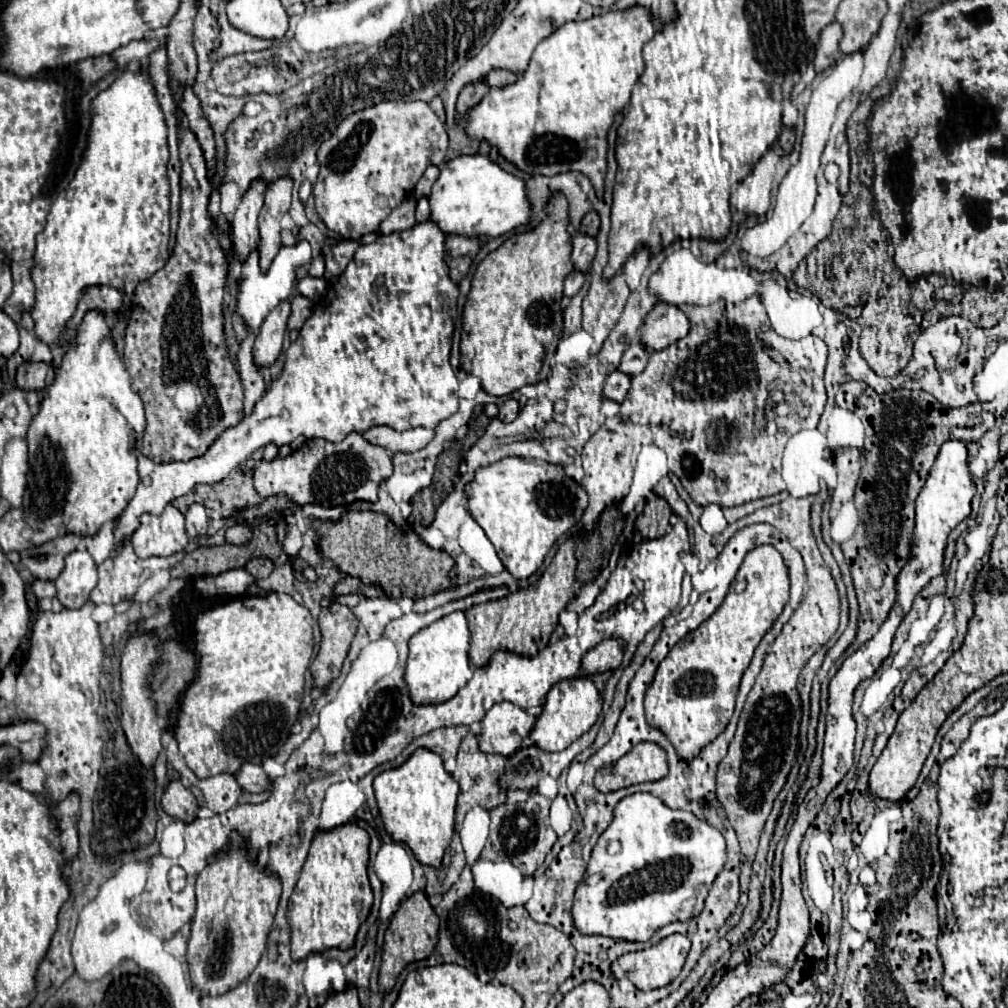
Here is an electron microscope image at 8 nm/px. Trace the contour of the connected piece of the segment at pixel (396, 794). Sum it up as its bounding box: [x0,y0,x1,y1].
[374,749,458,867]

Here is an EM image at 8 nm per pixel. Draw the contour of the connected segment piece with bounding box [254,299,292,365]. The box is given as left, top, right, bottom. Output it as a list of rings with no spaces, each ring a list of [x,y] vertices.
[[[286,299],[280,305],[276,305],[264,319],[254,343],[254,359],[258,365],[272,365],[280,355],[290,313],[290,299]]]

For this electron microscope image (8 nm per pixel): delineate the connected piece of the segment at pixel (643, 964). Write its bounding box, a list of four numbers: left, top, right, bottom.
[612,935,690,991]

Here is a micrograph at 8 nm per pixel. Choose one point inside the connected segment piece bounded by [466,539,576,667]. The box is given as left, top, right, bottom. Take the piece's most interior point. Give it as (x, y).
(522, 623)

